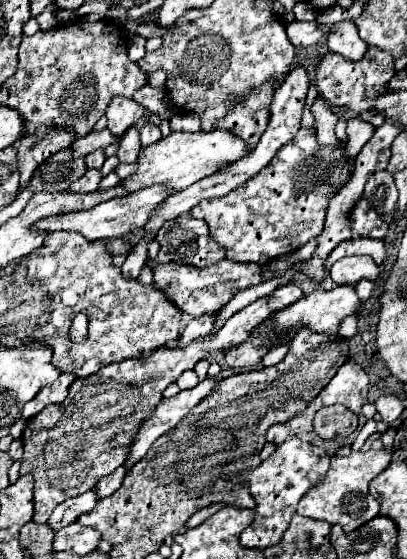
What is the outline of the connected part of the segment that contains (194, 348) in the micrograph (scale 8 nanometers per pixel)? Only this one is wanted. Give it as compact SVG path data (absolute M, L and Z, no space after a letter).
M293 282L279 286L273 294L263 296L233 314L217 334L207 334L187 346L161 346L153 350L149 358L131 358L103 366L93 376L75 380L65 402L45 406L37 416L27 420L23 430L25 452L21 458L21 474L31 474L35 478L33 520L47 522L57 504L95 488L103 476L109 476L117 466L121 466L129 456L129 444L133 442L133 436L137 436L143 420L157 408L157 402L163 398L163 390L175 382L183 370L191 370L211 352L223 352L229 346L241 344L269 312L285 308L301 296L303 290Z

